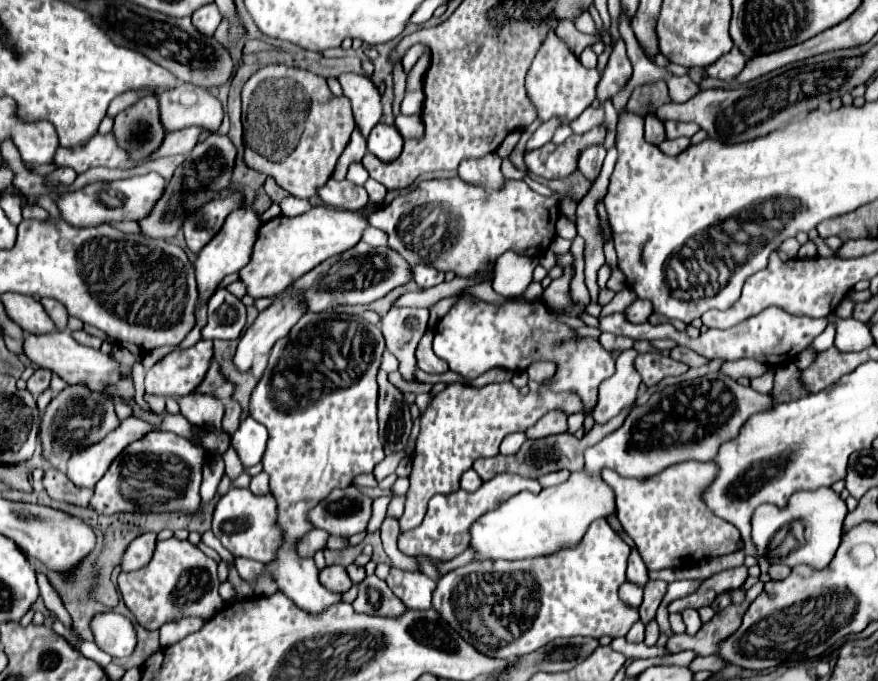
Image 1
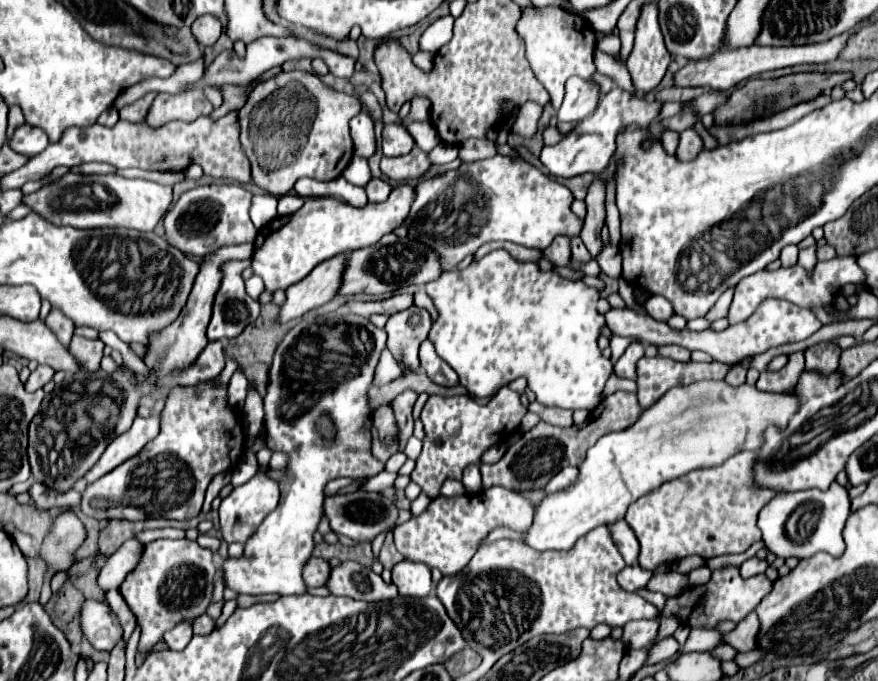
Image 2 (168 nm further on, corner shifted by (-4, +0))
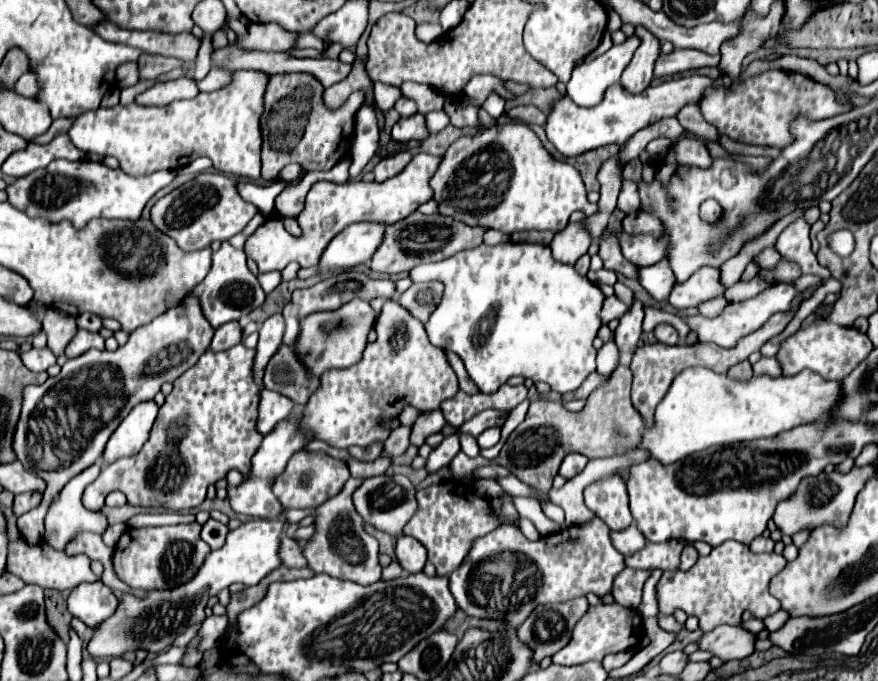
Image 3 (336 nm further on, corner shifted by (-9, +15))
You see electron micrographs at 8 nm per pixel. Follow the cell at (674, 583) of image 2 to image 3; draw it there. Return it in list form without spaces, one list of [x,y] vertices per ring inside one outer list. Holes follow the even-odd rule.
[[[685,546],[683,554],[681,554],[681,570],[689,570],[695,562],[697,562],[697,550],[693,546]]]

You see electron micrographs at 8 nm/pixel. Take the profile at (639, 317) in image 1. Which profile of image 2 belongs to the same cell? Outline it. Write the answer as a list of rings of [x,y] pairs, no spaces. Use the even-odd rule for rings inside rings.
[[[652,295],[646,303],[644,309],[650,317],[654,317],[656,321],[668,321],[668,317],[672,315],[672,305],[668,303],[668,299],[664,299],[662,295]]]

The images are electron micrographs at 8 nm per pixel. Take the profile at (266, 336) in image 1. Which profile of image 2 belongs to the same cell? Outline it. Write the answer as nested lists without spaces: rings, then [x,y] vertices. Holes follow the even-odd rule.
[[[336,255],[320,263],[300,283],[294,283],[292,287],[288,287],[286,301],[282,303],[276,321],[288,323],[328,303],[336,295],[342,269],[344,269],[344,255]]]

